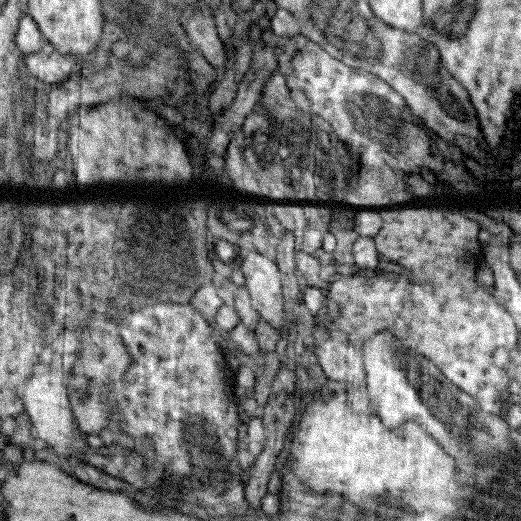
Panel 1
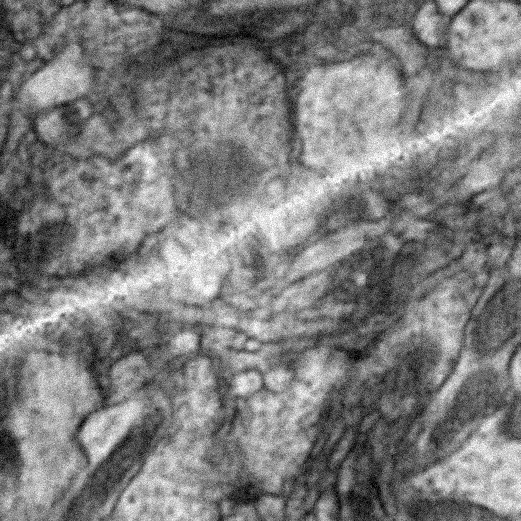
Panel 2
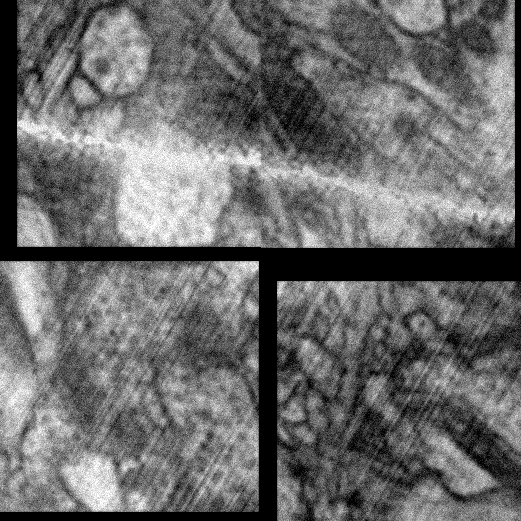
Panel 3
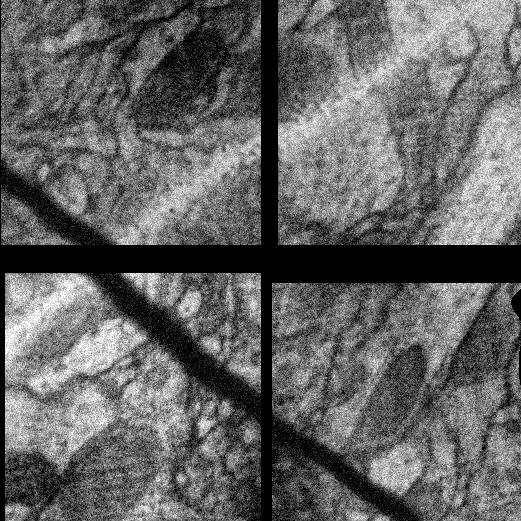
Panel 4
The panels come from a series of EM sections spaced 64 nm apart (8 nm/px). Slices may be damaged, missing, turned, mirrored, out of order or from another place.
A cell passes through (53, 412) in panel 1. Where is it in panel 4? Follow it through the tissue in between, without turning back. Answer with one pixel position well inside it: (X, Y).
(389, 476)

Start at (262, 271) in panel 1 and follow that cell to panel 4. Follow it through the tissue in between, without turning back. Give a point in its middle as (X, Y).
(189, 304)

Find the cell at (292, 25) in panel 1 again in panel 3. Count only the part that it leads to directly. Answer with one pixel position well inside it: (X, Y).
(293, 36)

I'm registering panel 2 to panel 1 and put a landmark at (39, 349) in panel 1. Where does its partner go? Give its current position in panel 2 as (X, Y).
(107, 68)

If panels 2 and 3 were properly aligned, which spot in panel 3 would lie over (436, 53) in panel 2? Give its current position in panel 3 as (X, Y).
(131, 110)

